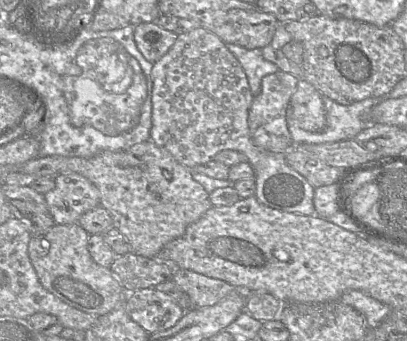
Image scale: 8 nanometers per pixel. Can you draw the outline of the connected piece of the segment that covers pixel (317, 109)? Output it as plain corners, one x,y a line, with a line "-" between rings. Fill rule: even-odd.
303,77
298,78
297,89
287,109
289,125
309,132
322,131
327,124
327,113
322,94

